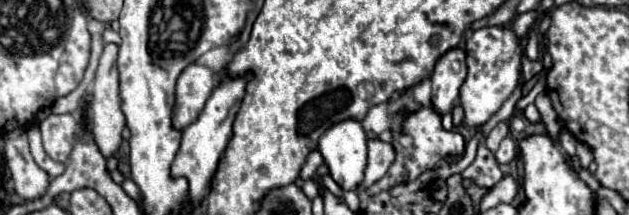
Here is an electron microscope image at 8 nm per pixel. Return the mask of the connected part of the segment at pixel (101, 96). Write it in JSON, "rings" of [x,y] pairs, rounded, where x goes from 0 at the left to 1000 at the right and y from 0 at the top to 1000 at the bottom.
{"rings":[[[181,200],[165,219],[165,247],[159,265],[159,302],[153,321],[153,367],[149,367],[149,414],[146,414],[146,619],[149,619],[149,665],[156,674],[159,712],[172,740],[178,721],[184,721],[191,665],[194,665],[194,600],[200,581],[197,526],[191,507],[194,470],[191,470],[191,433],[188,433],[188,321],[184,321],[184,256],[188,256],[188,219]]]}

